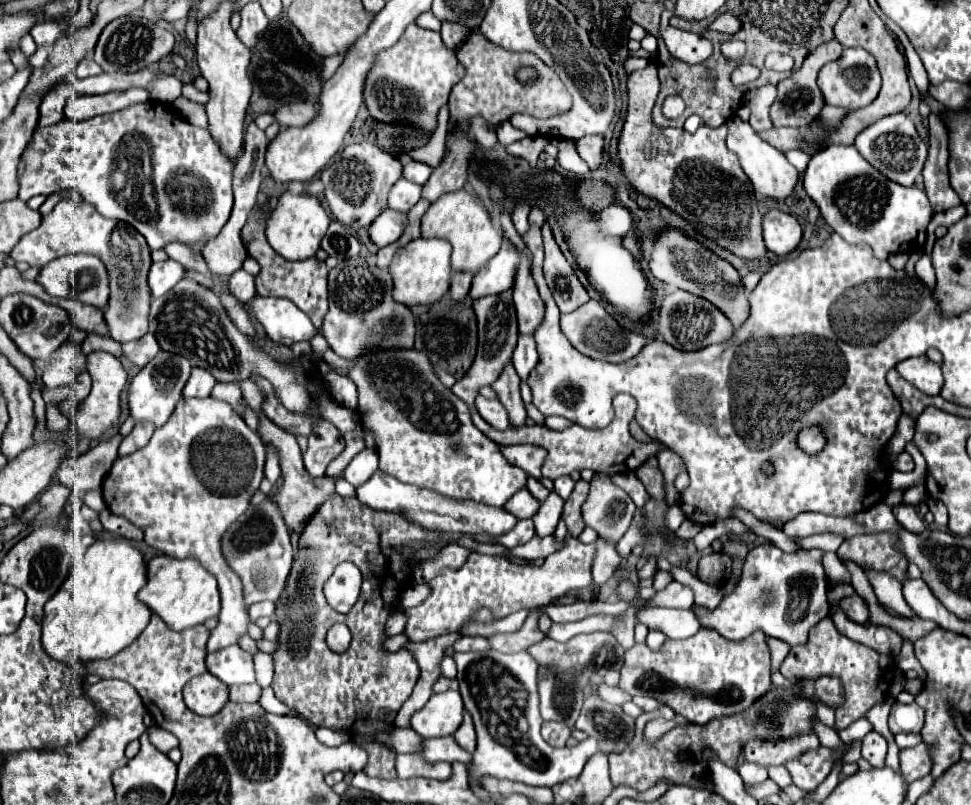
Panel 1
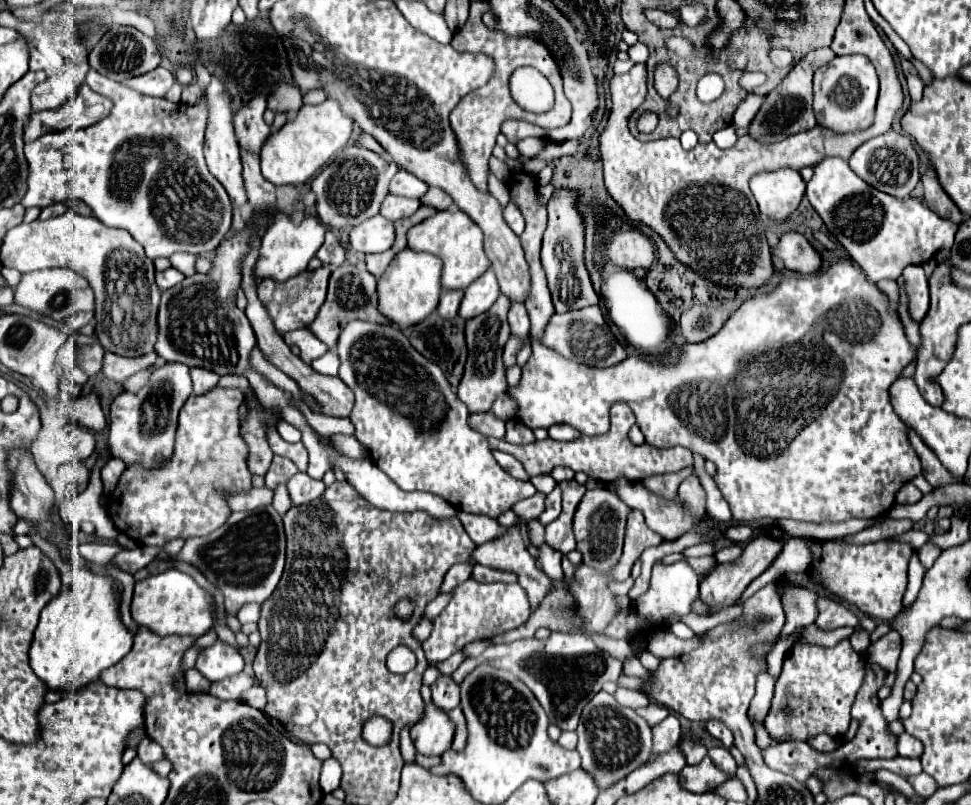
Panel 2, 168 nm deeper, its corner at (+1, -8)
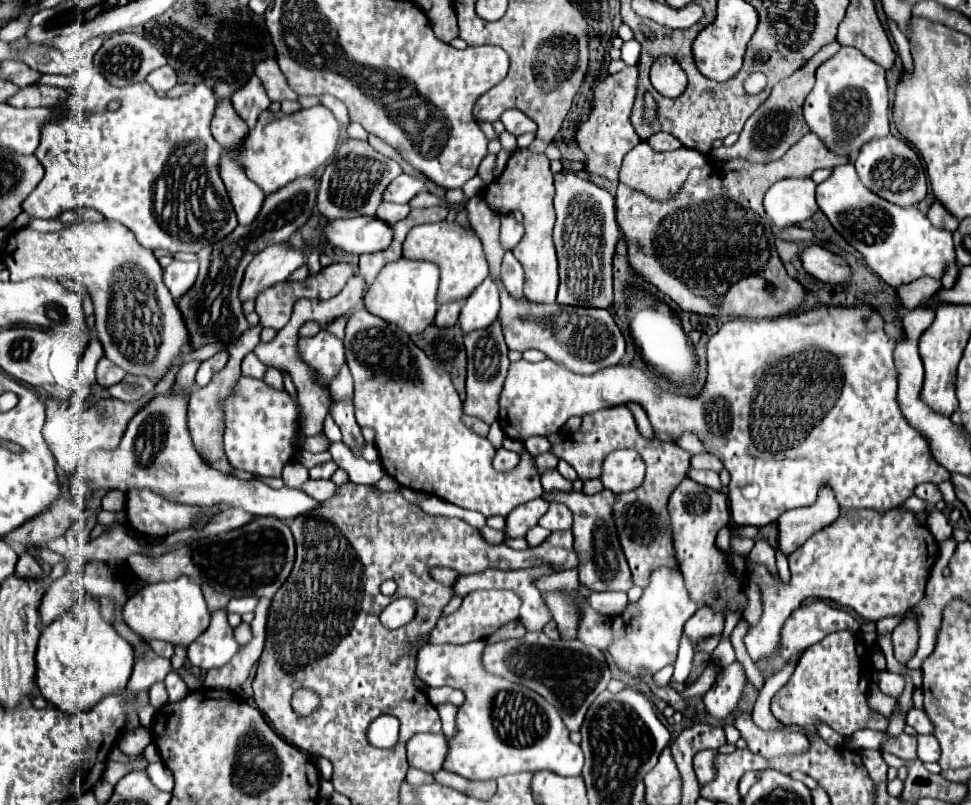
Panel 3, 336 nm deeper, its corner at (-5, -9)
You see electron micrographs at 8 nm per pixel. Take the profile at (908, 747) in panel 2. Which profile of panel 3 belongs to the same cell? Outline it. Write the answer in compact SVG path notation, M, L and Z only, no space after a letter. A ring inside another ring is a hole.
M918 736L918 758L922 762L938 762L940 746L934 736Z

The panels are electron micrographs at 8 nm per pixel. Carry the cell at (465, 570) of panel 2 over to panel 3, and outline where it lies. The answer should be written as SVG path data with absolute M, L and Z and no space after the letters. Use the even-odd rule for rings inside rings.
M434 568L434 570L430 570L430 574L432 574L432 578L436 582L446 584L446 586L452 586L456 582L456 578L458 578L458 572L454 572L450 568Z

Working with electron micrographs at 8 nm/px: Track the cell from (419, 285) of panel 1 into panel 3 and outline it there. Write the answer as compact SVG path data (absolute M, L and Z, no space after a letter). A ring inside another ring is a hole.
M400 258L398 262L392 262L380 270L376 280L364 294L364 308L370 314L398 326L406 334L420 334L426 330L426 326L434 322L438 310L436 292L438 292L438 266L434 266L432 262Z

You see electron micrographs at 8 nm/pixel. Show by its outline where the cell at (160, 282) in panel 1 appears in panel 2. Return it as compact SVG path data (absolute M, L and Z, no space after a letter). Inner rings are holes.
M170 267L170 269L162 271L162 273L156 273L156 285L160 287L160 291L166 291L166 289L174 287L182 279L184 279L184 275L180 271L176 271L174 267Z

